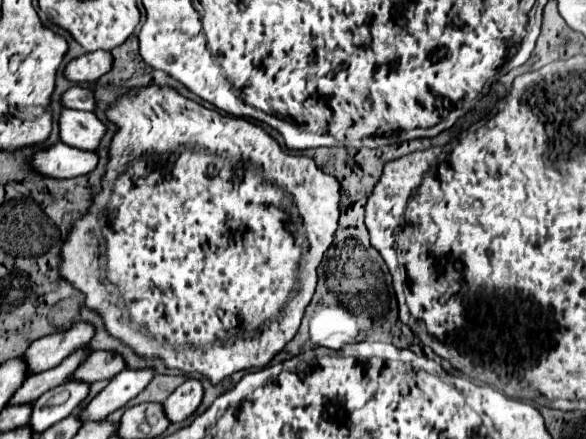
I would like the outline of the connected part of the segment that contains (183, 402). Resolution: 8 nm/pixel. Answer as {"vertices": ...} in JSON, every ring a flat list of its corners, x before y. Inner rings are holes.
{"vertices":[[196,379,184,381,164,403,164,415,168,415,170,423,180,423,190,417,202,401,202,385]]}

